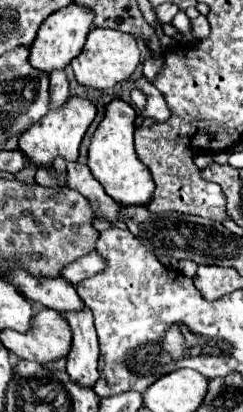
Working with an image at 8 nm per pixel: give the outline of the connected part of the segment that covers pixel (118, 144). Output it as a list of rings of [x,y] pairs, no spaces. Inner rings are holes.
[[[114,99],[106,105],[106,113],[102,123],[92,135],[88,149],[88,167],[92,175],[102,183],[104,191],[120,205],[146,205],[154,193],[154,181],[150,171],[142,165],[134,151],[134,119],[136,111],[130,103],[122,99]]]

